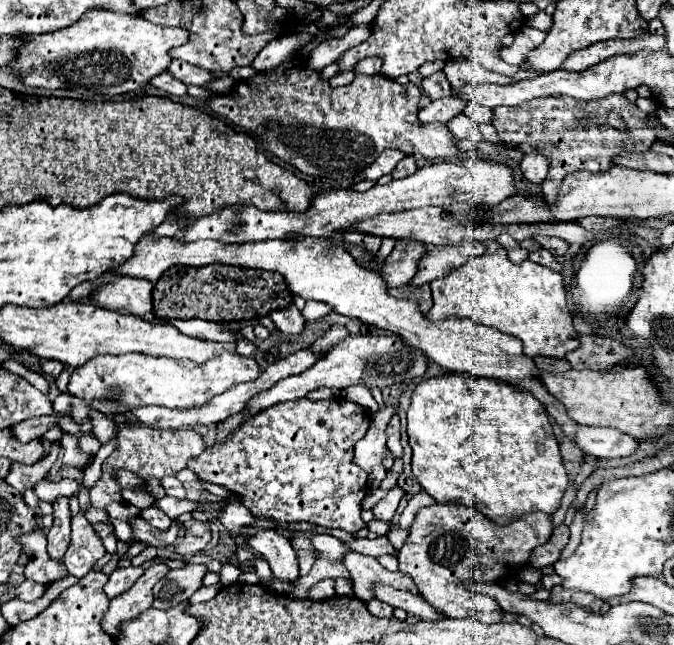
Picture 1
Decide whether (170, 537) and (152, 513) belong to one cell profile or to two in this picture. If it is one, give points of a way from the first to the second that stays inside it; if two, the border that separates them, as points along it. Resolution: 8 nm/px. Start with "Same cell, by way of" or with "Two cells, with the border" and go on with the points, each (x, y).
Two cells, with the border (139, 515), (144, 520), (146, 520), (148, 524), (151, 524), (152, 526), (154, 526), (154, 528), (157, 528), (158, 530), (169, 530), (172, 523)

